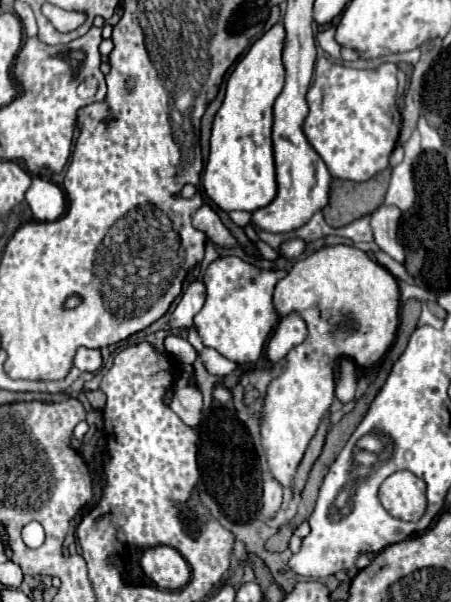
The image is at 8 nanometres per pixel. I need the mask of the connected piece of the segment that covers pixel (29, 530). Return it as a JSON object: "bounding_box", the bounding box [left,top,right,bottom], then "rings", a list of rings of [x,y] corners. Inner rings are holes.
{"bounding_box":[22,522,45,549],"rings":[[[31,522],[22,529],[22,539],[27,547],[36,549],[43,544],[45,532],[39,522]]]}

